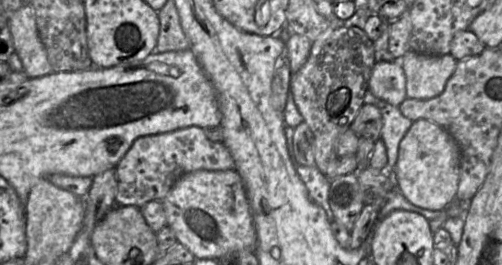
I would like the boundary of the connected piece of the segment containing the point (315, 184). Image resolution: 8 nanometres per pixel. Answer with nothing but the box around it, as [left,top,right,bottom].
[294,159,335,223]

